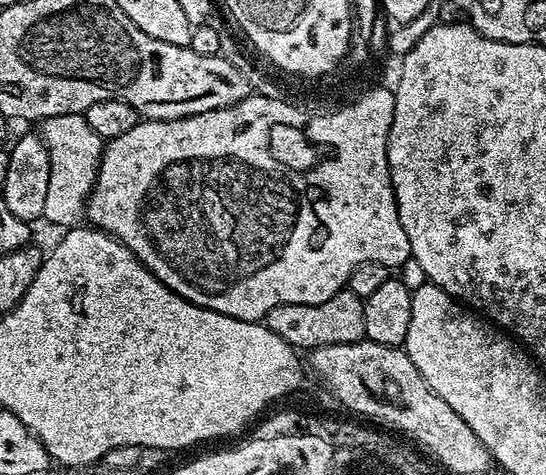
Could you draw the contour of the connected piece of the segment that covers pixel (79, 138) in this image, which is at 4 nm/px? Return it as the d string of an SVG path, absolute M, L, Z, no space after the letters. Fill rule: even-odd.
M83 113L44 118L38 136L46 143L50 155L50 188L46 190L43 220L63 227L79 226L86 217L87 199L96 187L100 157L104 154L106 142L93 131L90 123L86 123Z

